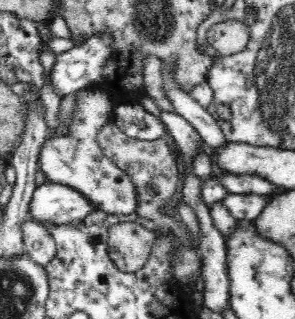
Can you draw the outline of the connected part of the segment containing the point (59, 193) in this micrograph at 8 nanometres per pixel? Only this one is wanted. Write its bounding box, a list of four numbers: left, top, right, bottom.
[30,182,99,226]

